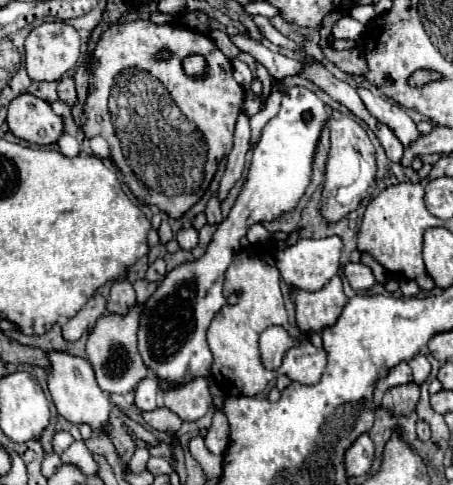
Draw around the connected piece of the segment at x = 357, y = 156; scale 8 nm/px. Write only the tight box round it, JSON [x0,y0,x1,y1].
[319,111,375,223]

